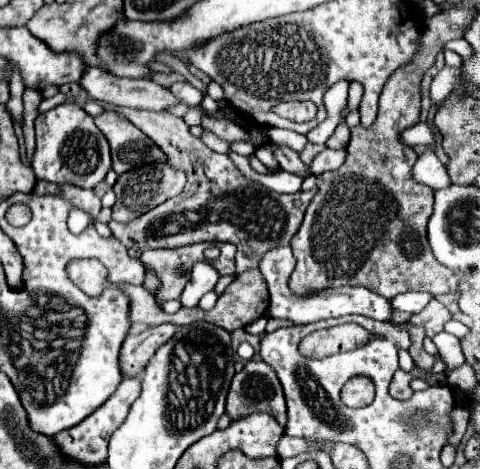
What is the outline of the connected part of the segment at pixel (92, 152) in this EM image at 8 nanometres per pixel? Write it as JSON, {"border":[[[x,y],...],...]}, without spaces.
{"border":[[[63,102],[49,112],[39,114],[35,118],[35,140],[37,148],[31,168],[35,170],[37,180],[47,180],[55,184],[67,182],[79,188],[95,188],[111,168],[107,138],[95,126],[93,118],[75,102]]]}

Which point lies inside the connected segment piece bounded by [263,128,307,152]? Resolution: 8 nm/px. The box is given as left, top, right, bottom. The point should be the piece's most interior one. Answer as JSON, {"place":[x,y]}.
{"place":[295,141]}

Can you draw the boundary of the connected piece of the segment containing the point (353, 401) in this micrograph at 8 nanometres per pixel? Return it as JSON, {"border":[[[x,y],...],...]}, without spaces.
{"border":[[[355,376],[351,378],[341,392],[341,400],[343,404],[351,406],[351,408],[361,408],[373,402],[375,396],[375,388],[371,384],[371,380],[365,380],[365,376]]]}

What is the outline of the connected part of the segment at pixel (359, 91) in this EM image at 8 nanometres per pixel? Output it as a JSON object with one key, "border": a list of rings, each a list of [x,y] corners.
{"border":[[[351,82],[351,88],[349,88],[349,104],[347,104],[349,112],[355,112],[355,110],[359,110],[361,96],[363,96],[363,88],[361,88],[361,84],[357,84],[357,82]]]}

